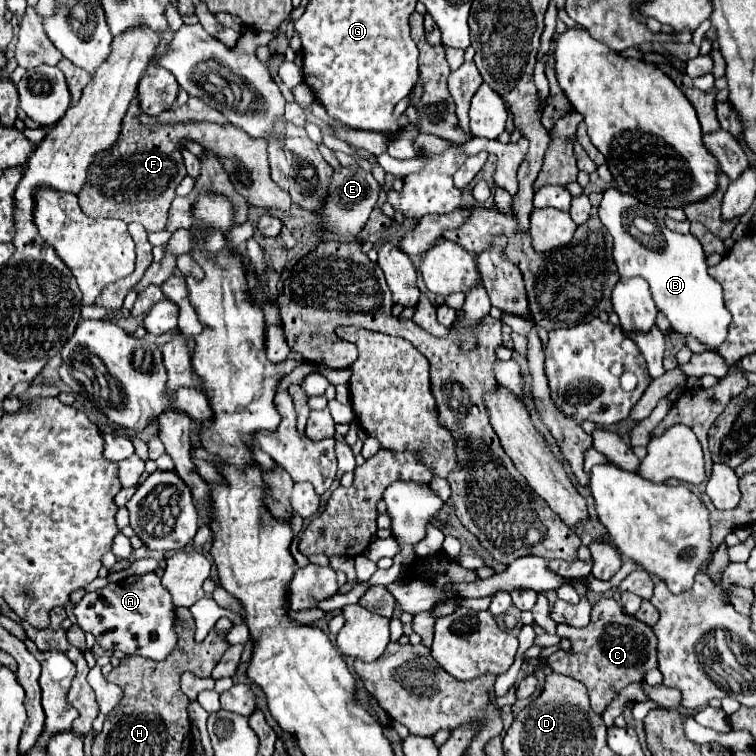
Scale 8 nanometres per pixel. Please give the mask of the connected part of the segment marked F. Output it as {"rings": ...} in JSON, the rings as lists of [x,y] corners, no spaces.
{"rings":[[[132,104],[124,116],[124,128],[110,152],[96,156],[88,172],[88,182],[78,194],[80,208],[90,218],[118,218],[126,224],[138,222],[146,232],[160,232],[166,226],[168,208],[176,198],[176,186],[184,180],[186,168],[182,160],[182,148],[188,142],[206,144],[214,148],[220,164],[226,168],[230,182],[236,192],[242,194],[248,204],[260,208],[280,208],[288,210],[292,200],[280,190],[270,178],[266,140],[254,140],[246,132],[230,124],[216,124],[204,120],[184,120],[184,122],[158,122],[142,124],[140,106]]]}

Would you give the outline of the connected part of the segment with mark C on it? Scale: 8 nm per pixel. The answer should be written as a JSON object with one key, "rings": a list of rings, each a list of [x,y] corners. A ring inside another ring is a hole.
{"rings":[[[600,598],[592,606],[590,624],[586,628],[558,624],[556,634],[566,636],[570,640],[570,650],[556,650],[554,654],[550,654],[546,666],[552,672],[582,682],[588,690],[590,706],[598,714],[602,714],[604,708],[612,702],[614,694],[618,694],[628,684],[642,682],[646,672],[658,666],[658,640],[654,636],[654,630],[648,624],[642,624],[638,618],[624,614],[614,598]]]}

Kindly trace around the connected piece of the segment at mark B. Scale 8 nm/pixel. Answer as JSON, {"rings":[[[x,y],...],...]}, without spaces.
{"rings":[[[614,188],[604,192],[600,204],[600,220],[614,238],[614,260],[620,278],[642,276],[650,284],[656,308],[668,318],[672,330],[696,338],[702,344],[710,340],[710,348],[718,348],[726,340],[730,312],[722,300],[722,286],[708,276],[708,264],[700,242],[692,234],[676,234],[664,226],[658,208],[638,202],[634,196],[620,194]]]}

